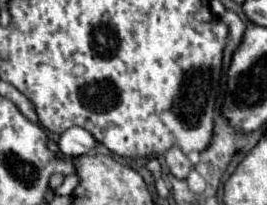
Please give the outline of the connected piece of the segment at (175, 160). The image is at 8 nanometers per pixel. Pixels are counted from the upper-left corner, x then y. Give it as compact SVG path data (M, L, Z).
M172 147L170 151L166 151L166 163L170 167L170 173L176 177L176 179L186 179L188 171L194 167L190 163L190 159L186 157L186 153L182 153L178 147Z

